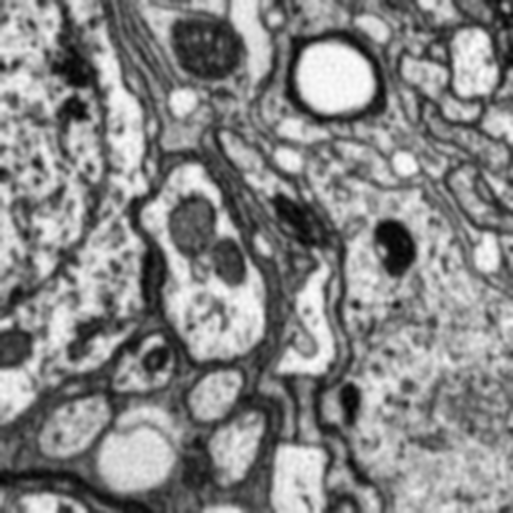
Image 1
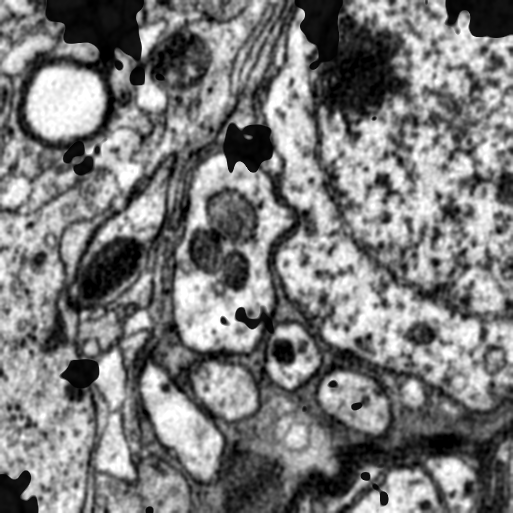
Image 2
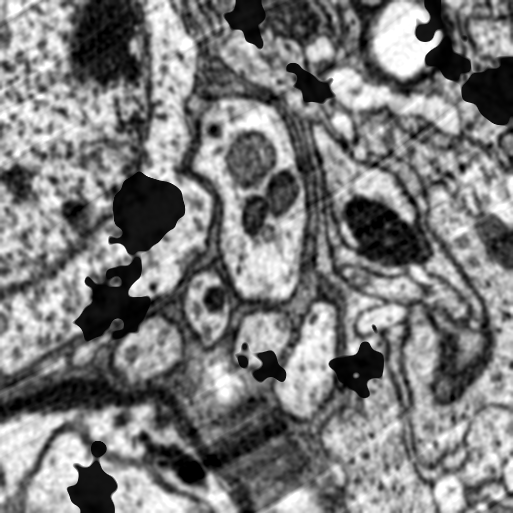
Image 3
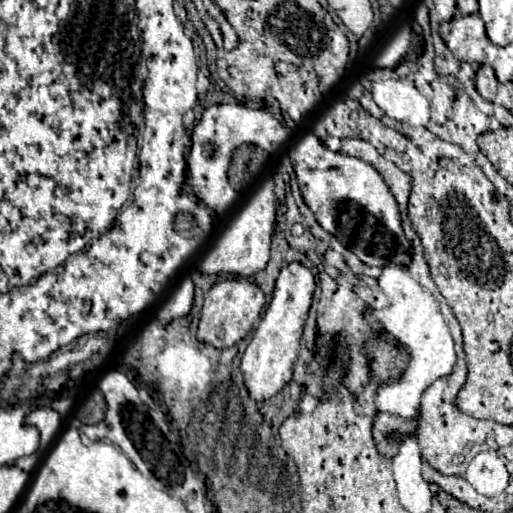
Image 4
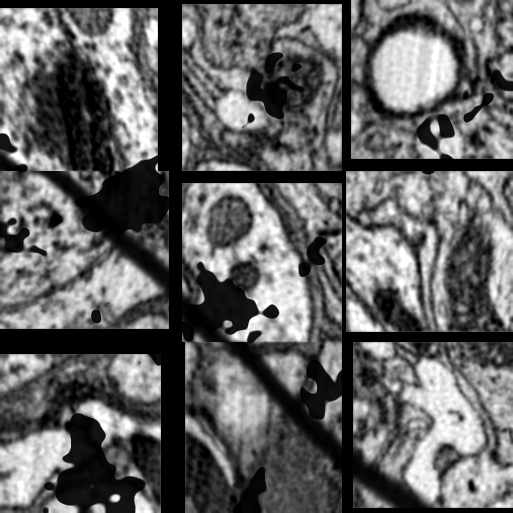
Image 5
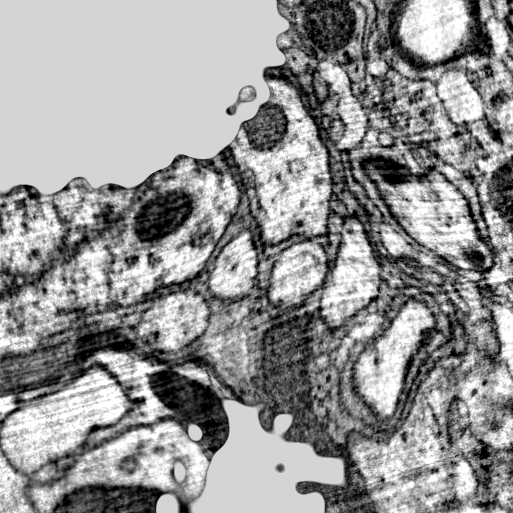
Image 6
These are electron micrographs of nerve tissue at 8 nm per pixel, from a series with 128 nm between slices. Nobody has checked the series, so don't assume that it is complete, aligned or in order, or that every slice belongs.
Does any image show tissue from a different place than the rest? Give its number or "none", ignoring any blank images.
none

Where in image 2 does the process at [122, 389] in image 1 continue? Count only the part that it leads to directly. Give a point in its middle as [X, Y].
[291, 358]

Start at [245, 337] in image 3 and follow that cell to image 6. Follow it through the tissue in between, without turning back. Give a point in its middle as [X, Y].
[300, 270]

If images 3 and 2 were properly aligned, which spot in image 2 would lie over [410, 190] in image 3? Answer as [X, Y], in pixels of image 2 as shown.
[63, 247]

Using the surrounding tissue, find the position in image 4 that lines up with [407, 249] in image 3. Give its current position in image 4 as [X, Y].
[375, 242]

